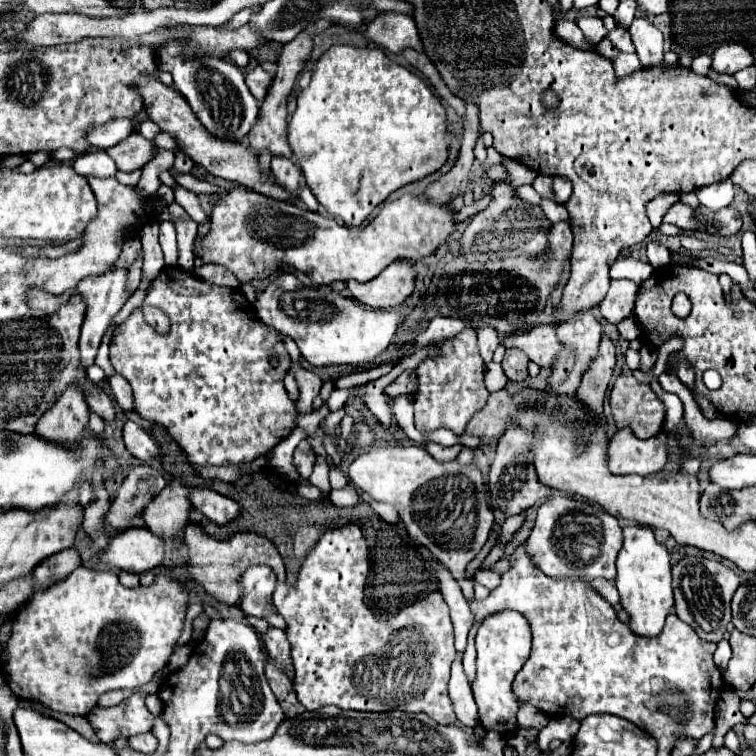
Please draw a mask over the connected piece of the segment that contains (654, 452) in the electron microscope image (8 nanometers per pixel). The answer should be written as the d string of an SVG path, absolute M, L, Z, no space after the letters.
M628 426L618 430L610 440L608 466L614 474L652 476L668 462L668 434L660 430L648 440L640 440Z

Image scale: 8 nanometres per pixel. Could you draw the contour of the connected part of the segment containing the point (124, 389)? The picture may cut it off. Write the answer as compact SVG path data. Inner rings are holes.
M112 372L112 376L108 376L108 386L118 402L118 406L128 412L132 410L132 394L130 394L130 384L126 382L124 376L120 376L118 372Z

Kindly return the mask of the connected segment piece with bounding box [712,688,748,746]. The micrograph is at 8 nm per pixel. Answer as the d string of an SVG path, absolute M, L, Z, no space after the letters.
M729 688L721 690L720 698L716 705L716 730L714 734L716 740L712 742L712 746L724 746L722 738L735 724L748 724L739 710L740 702L740 698L733 690Z

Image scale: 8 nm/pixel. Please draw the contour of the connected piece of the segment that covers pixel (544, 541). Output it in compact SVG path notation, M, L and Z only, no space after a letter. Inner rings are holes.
M552 496L540 508L532 534L526 540L528 554L536 566L554 578L608 578L616 576L616 554L622 546L620 522L606 510L574 498Z

